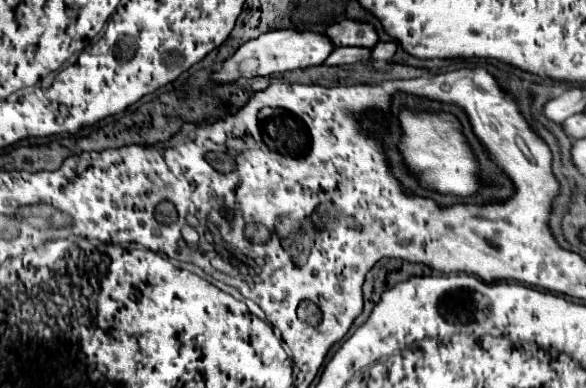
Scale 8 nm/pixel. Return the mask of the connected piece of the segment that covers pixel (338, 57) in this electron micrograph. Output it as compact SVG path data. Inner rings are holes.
M338 47L334 49L334 53L330 53L330 57L324 61L324 65L344 65L344 63L358 63L368 59L370 49L362 49L362 47Z

